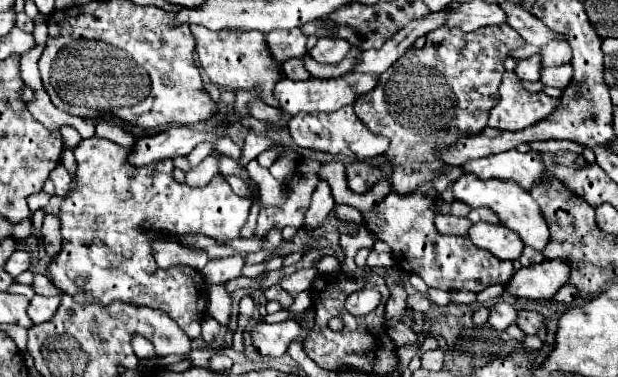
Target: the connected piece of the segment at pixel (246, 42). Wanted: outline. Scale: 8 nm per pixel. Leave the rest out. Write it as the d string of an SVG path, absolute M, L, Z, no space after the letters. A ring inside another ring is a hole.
M191 27L191 33L195 37L195 51L199 65L203 67L205 75L211 83L227 87L231 91L251 91L255 89L259 99L265 101L271 107L279 107L273 99L273 89L279 79L283 79L281 61L271 57L271 51L267 47L265 33L259 31L209 31L205 27Z

